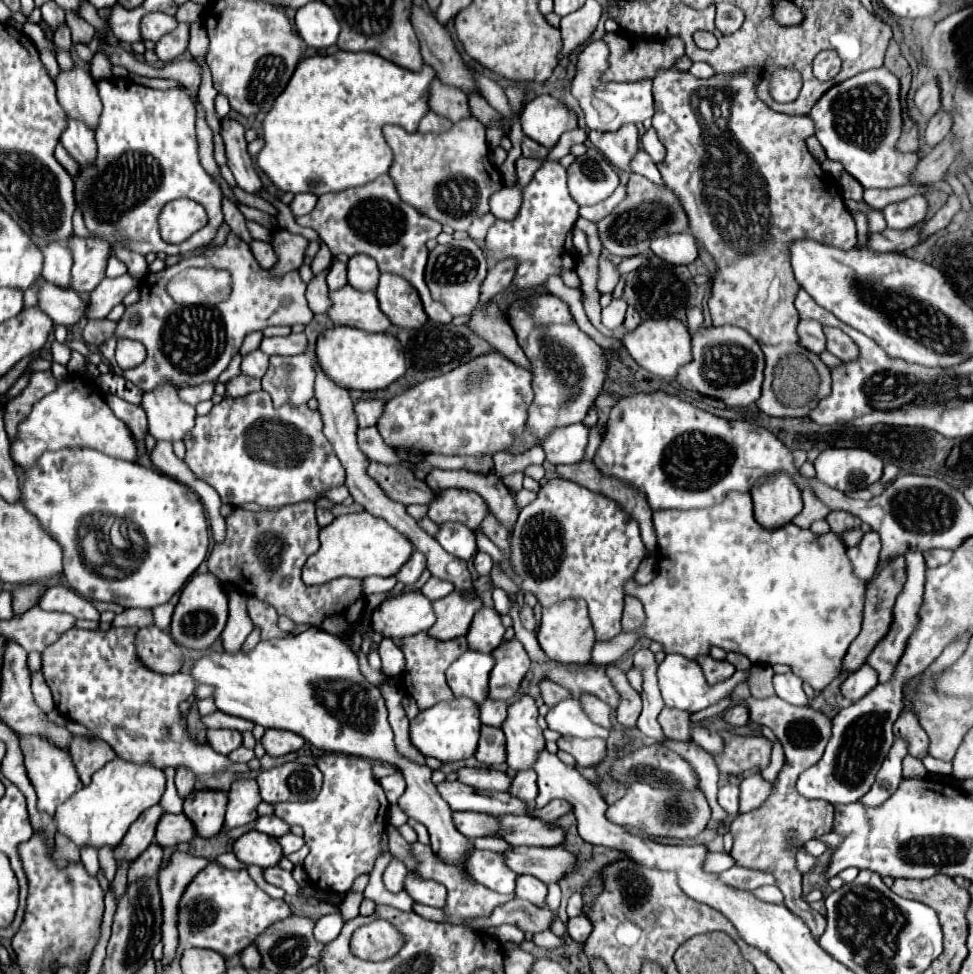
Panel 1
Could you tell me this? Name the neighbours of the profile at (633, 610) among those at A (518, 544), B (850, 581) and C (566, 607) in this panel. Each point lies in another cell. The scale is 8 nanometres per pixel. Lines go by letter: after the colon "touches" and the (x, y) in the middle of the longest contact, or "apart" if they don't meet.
A: touches (622, 612)
B: touches (643, 610)
C: apart

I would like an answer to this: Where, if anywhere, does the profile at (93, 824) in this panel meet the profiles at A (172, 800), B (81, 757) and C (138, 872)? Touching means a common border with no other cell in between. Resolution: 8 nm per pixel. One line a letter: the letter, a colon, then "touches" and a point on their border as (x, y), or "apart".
A: touches (165, 785)
B: touches (99, 769)
C: apart

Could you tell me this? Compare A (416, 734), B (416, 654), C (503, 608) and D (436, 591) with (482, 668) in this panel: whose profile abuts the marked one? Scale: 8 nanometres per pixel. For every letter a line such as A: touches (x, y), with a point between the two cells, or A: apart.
A: touches (468, 699)
B: touches (448, 668)
C: apart
D: apart

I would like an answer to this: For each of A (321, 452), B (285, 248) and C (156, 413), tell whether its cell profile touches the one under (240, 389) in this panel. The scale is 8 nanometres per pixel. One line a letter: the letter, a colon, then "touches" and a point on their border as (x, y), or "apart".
A: touches (243, 395)
B: apart
C: apart

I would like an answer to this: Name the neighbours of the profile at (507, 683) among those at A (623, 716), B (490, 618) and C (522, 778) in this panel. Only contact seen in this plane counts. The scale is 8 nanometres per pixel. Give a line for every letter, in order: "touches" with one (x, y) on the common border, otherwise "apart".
A: apart
B: touches (498, 646)
C: apart

